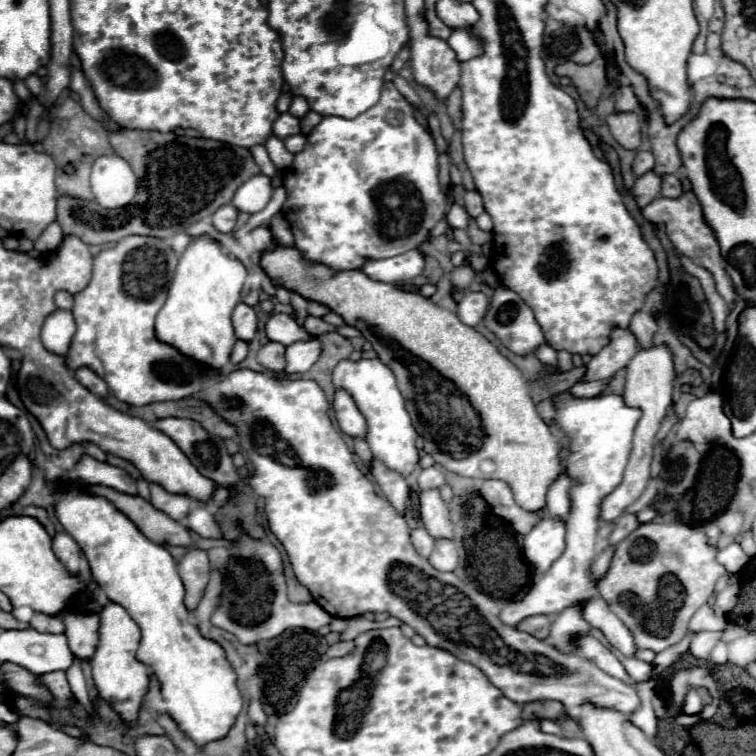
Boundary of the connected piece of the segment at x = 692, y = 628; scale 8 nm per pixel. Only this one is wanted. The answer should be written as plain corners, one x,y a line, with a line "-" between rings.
709,604
701,606
687,626
689,632
711,632
711,630
723,630
723,628
725,628
723,620
713,612

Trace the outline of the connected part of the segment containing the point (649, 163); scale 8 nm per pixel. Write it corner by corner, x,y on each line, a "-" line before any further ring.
637,152
633,160
633,174
643,176
653,170
653,154
651,152

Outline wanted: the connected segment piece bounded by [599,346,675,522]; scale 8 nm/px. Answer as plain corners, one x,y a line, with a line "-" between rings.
655,346
651,350
639,350
627,366
627,384
625,384
625,392
623,392
623,402
631,408
641,410
641,418
635,426
635,440
633,440
633,450
631,450
627,470
625,470
625,478
601,502
601,516
599,518
603,522
615,522
625,512
625,508
629,504
633,504
643,494
643,490
645,490
645,486
651,478
651,460
653,460
653,448
655,448
655,434
657,434
663,418
667,416
667,410
671,408
673,378
675,378
673,360
671,360
671,354
665,346

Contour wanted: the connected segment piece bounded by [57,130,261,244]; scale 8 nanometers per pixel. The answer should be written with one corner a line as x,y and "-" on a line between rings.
123,130
109,132
109,142
115,154
127,160
139,178
139,192
135,202
121,210
105,210
97,202
59,196
57,222
63,228
63,234
79,236
85,244
119,242
133,234
165,240
211,216
223,204
229,204
235,190
261,172
247,148
207,138
187,138
173,132

